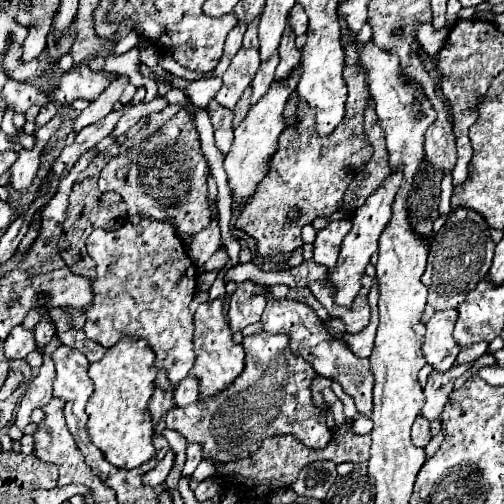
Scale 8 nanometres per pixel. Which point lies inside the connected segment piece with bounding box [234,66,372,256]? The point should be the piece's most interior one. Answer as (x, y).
(312, 173)

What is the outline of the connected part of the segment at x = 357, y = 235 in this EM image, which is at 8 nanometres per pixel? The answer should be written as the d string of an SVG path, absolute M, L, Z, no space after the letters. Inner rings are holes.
M390 174L388 180L364 202L362 208L358 208L352 216L352 230L346 234L346 240L342 240L342 248L340 248L340 256L338 256L338 264L336 268L328 274L328 282L334 284L336 292L334 292L334 300L338 306L344 306L344 308L350 308L352 306L352 300L356 298L358 290L362 288L362 276L364 276L364 270L370 262L370 256L378 250L378 238L380 234L384 232L384 228L388 226L390 222L390 208L394 204L394 196L400 188L400 176L396 174Z

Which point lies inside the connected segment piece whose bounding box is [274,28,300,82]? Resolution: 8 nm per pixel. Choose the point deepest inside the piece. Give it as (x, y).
(289, 55)

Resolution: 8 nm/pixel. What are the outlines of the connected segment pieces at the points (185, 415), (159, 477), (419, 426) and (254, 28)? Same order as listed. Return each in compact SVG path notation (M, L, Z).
M260 332L254 336L246 336L242 346L246 352L246 368L234 380L234 384L228 386L224 392L220 392L216 400L200 400L192 406L172 408L172 412L168 412L168 428L178 430L188 442L200 442L204 458L212 458L216 462L232 462L232 460L246 458L252 452L256 452L256 448L260 448L260 442L264 438L274 434L292 434L312 450L324 448L330 442L332 434L326 426L326 416L320 416L312 402L310 384L316 370L306 360L290 352L288 336L282 336L282 334Z
M170 450L170 452L158 462L156 468L152 468L150 472L146 472L146 474L142 476L142 482L144 482L146 486L152 486L152 488L154 488L154 486L160 486L160 484L166 480L166 476L168 476L172 464L174 464L174 452Z
M416 416L414 424L412 424L412 442L414 446L424 448L430 442L430 422L424 420L424 416Z
M256 20L256 24L248 26L248 30L244 34L242 48L254 48L254 50L258 50L258 20Z

